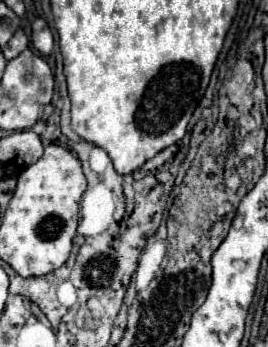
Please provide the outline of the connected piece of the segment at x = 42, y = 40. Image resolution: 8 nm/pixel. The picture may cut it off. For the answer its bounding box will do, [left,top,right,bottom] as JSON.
[31,18,53,57]

